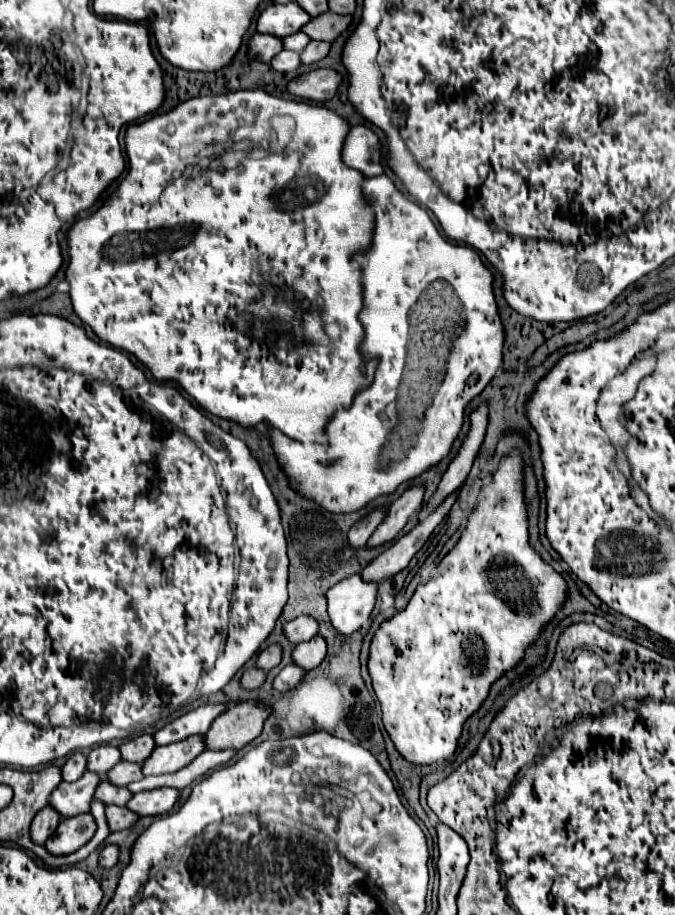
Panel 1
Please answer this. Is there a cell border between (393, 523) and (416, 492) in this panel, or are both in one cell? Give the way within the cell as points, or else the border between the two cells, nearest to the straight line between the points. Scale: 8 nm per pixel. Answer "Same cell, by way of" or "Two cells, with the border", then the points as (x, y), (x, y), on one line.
Same cell, by way of (406, 510)

